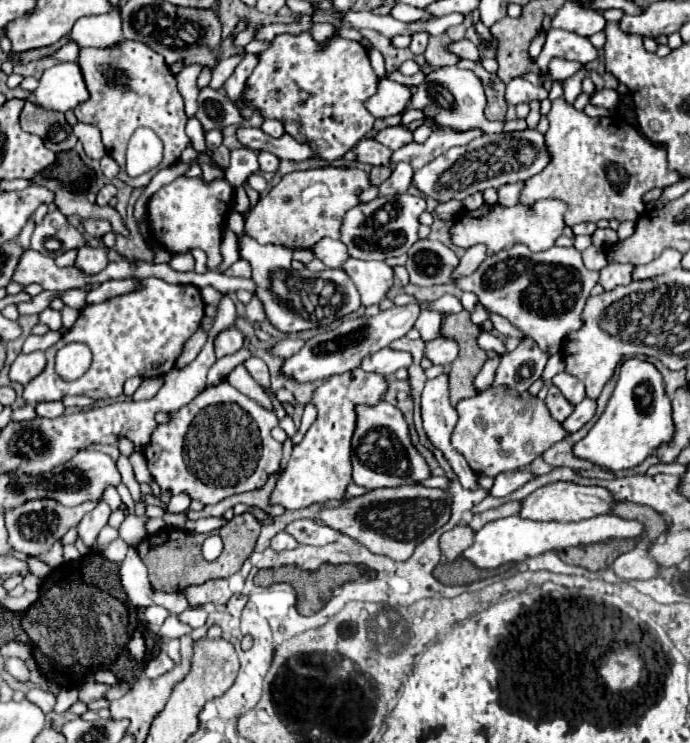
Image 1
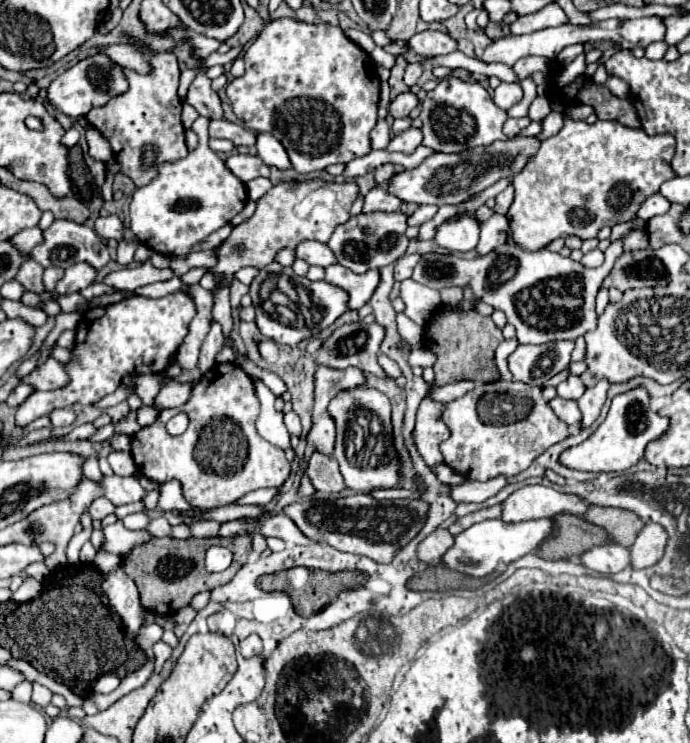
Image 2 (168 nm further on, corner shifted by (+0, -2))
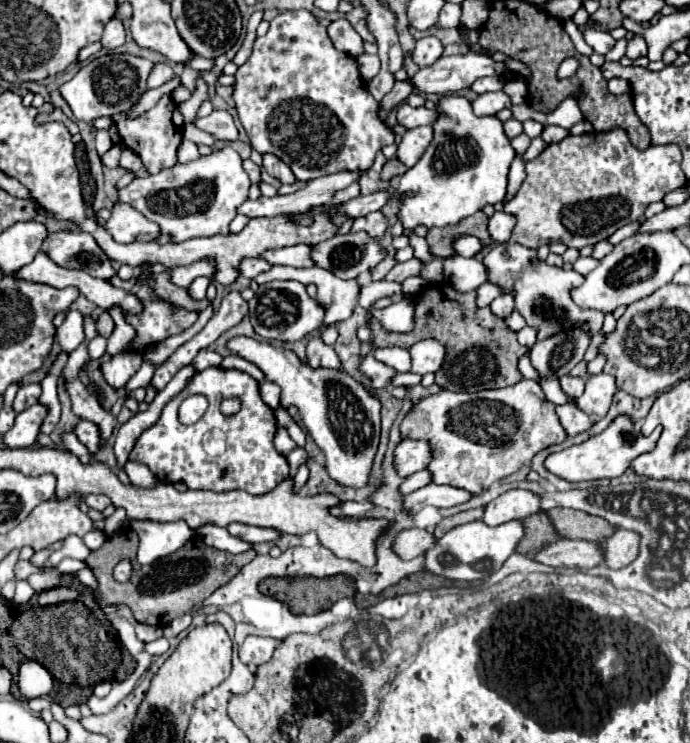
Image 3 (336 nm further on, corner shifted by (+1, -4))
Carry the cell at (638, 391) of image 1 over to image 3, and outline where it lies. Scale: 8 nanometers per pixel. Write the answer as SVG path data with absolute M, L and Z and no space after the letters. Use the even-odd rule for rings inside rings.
M620 414L612 420L612 424L598 436L592 436L588 438L586 442L578 444L578 446L570 446L562 452L556 452L556 454L550 454L544 462L544 466L564 478L564 480L570 480L570 482L582 482L582 480L600 480L600 478L616 478L616 476L622 476L632 460L638 456L638 454L644 454L644 452L650 452L654 446L656 446L656 440L660 436L662 428L658 426L652 434L642 434L638 430L638 424L626 416L626 414Z

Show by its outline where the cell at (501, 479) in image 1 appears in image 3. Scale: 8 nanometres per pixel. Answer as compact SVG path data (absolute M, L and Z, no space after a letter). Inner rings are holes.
M430 482L424 488L408 494L406 500L404 500L404 508L410 510L410 512L414 512L414 514L418 514L426 506L450 508L450 506L456 506L456 504L464 504L470 498L474 498L474 494L468 492L468 490L464 490L464 488Z

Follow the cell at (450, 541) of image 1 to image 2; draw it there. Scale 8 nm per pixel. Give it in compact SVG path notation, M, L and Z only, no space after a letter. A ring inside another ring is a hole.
M437 528L425 540L419 542L417 558L421 558L427 564L435 564L435 562L439 562L439 558L445 554L445 550L449 546L453 546L453 536L447 530Z

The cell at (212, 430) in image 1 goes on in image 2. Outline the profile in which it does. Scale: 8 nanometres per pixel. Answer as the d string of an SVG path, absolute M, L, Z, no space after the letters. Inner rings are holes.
M215 364L193 386L193 394L189 396L189 402L183 408L161 410L159 418L151 426L141 428L137 434L133 434L131 456L133 456L139 472L143 476L151 478L153 482L163 484L167 480L179 480L183 486L187 504L197 506L197 508L225 506L225 504L231 504L231 502L243 498L245 494L257 490L257 488L281 486L289 476L291 464L287 462L285 452L259 436L259 432L255 428L257 416L259 416L259 398L255 396L253 380L237 364ZM179 412L187 412L189 428L179 436L171 436L167 432L165 424Z

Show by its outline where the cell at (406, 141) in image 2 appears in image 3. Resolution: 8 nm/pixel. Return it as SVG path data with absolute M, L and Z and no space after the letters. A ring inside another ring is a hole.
M418 126L418 128L406 130L402 136L402 142L398 144L396 158L404 166L412 168L428 148L430 140L432 140L432 126Z

